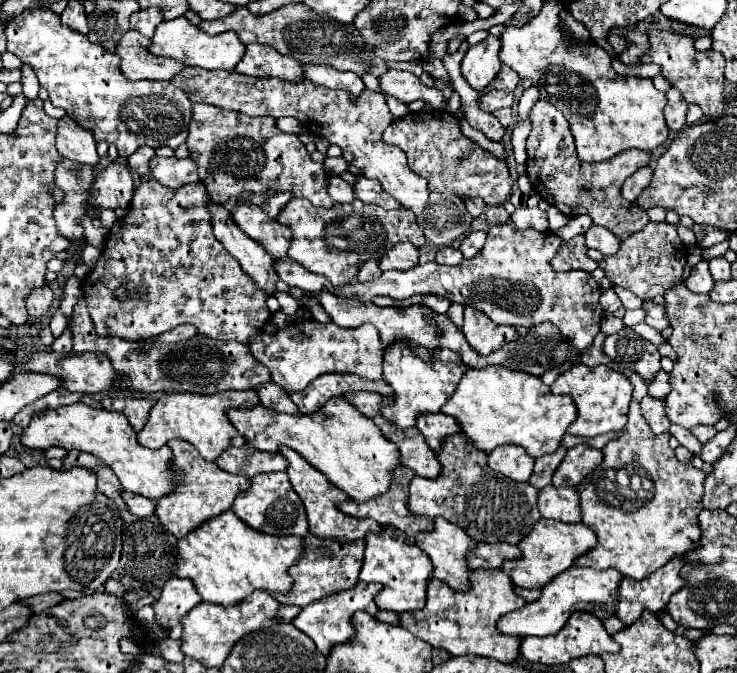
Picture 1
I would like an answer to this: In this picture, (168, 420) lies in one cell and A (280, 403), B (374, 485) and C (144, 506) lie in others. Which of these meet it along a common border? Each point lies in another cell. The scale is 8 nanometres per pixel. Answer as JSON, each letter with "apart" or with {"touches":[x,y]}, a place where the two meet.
{"A":{"touches":[258,396]},"B":{"touches":[232,422]},"C":"apart"}

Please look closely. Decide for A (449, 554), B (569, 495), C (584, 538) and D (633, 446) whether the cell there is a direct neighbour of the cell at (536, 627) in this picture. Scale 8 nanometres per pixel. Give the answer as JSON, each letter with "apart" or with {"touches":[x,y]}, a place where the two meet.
{"A":"apart","B":"apart","C":{"touches":[556,576]},"D":{"touches":[601,569]}}

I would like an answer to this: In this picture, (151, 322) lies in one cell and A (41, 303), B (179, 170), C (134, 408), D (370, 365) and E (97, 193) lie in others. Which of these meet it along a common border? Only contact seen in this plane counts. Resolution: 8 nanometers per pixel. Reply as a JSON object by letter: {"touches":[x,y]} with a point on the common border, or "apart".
{"A":"apart","B":{"touches":[169,186]},"C":"apart","D":{"touches":[254,336]},"E":{"touches":[132,196]}}

